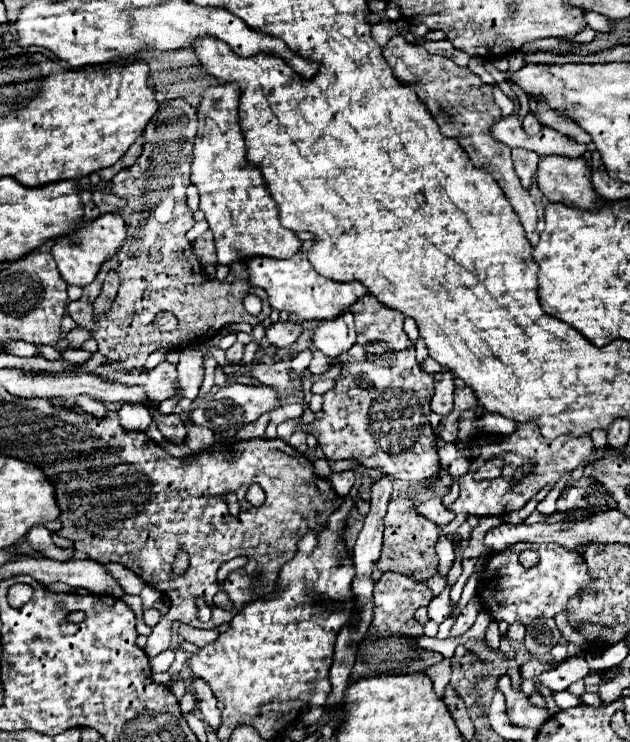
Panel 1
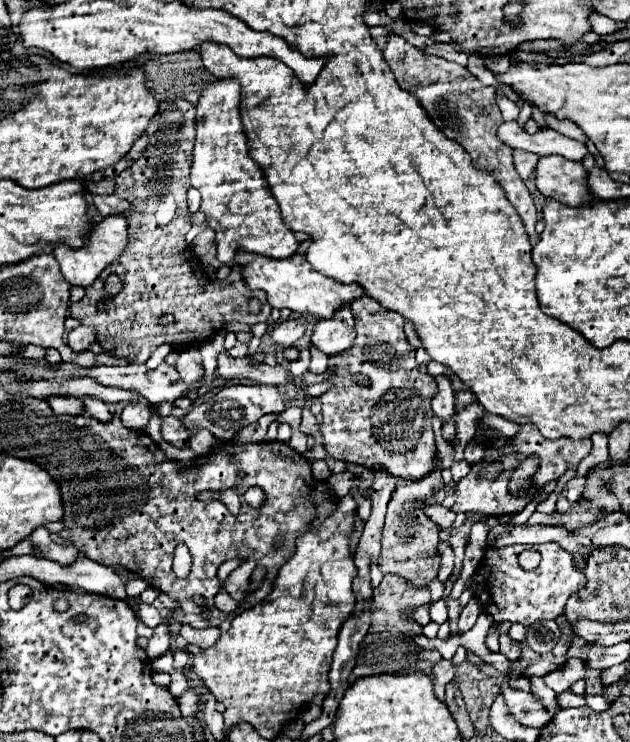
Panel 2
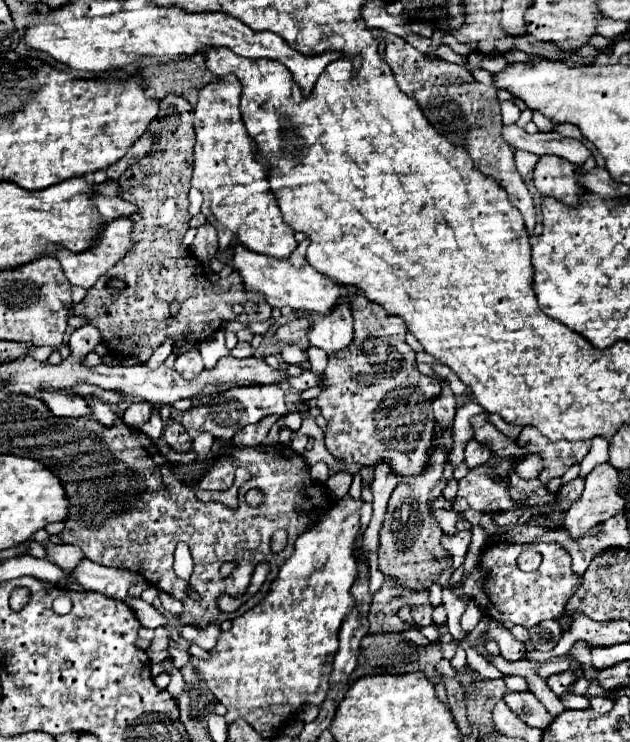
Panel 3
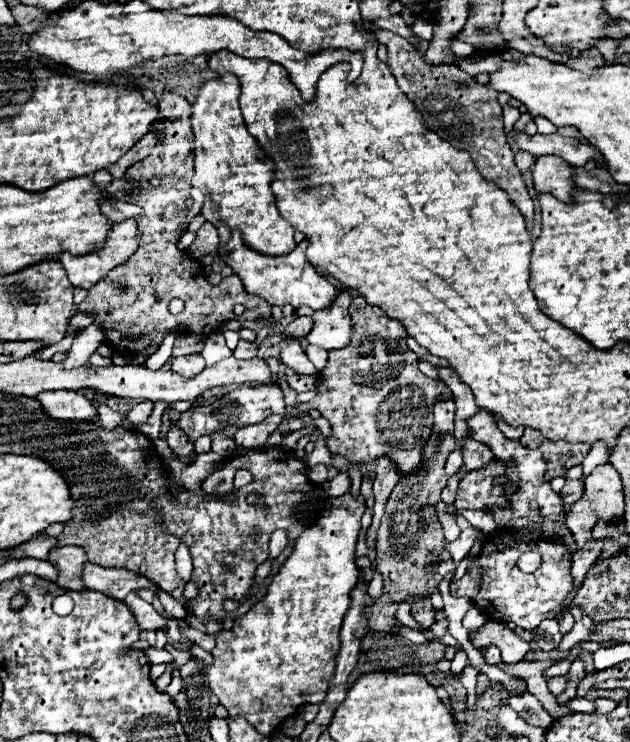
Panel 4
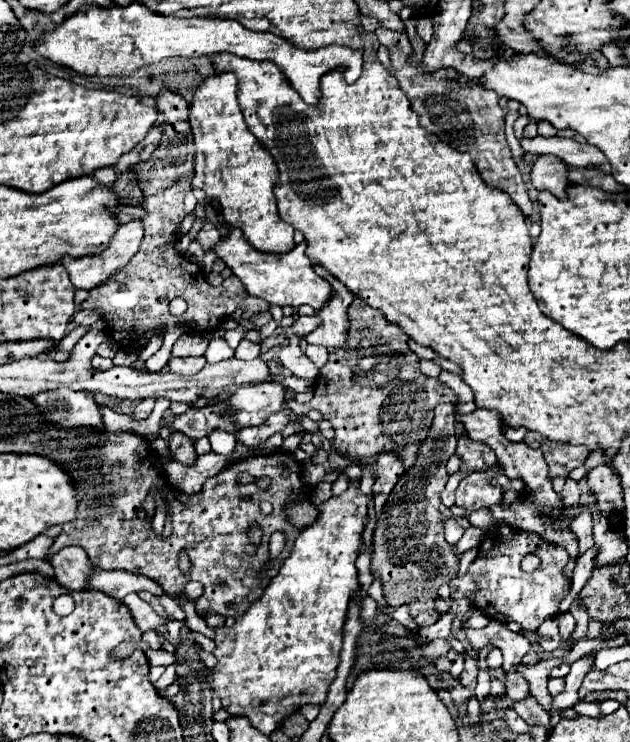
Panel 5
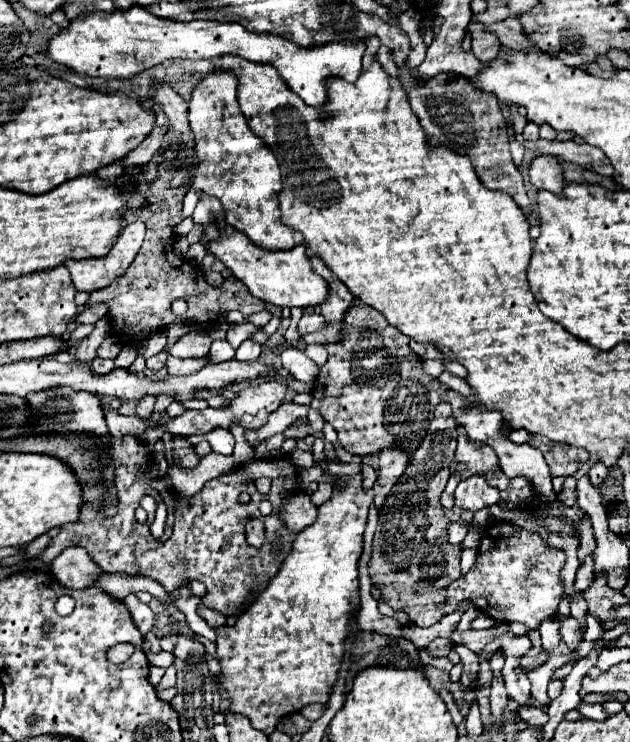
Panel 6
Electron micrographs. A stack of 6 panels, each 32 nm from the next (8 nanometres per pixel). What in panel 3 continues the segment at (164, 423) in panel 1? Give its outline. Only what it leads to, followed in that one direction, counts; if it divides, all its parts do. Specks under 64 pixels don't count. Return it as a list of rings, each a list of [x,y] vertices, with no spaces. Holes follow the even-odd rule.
[[[170,420],[166,430],[164,430],[164,440],[168,442],[168,446],[176,452],[190,452],[192,450],[192,440],[190,436],[186,434],[186,430],[176,422],[176,420]]]

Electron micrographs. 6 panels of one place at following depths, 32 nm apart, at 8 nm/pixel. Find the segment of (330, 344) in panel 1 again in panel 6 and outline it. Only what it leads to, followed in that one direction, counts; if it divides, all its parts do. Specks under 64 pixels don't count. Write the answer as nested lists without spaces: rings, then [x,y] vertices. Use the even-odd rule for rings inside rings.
[[[310,258],[312,262],[312,270],[316,274],[320,274],[326,282],[328,282],[328,296],[326,300],[320,304],[320,312],[322,316],[328,316],[328,328],[324,328],[324,332],[314,332],[314,334],[306,334],[302,336],[304,342],[308,344],[328,344],[328,340],[336,340],[336,336],[340,336],[340,324],[344,322],[344,314],[348,310],[348,304],[352,304],[354,296],[350,294],[350,290],[338,280],[336,274],[332,274],[326,264],[320,258]]]

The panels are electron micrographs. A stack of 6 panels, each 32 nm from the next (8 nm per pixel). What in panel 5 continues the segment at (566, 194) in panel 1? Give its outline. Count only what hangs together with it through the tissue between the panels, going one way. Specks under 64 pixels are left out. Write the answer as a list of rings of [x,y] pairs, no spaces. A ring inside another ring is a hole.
[[[538,156],[532,164],[530,178],[536,190],[548,190],[558,198],[566,196],[568,166],[556,156]]]

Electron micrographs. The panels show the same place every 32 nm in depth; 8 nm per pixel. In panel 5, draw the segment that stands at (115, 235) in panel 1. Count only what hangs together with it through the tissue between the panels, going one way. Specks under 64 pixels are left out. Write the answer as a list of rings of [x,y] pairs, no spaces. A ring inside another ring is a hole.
[[[132,220],[116,230],[116,236],[112,238],[108,252],[102,252],[100,256],[92,256],[92,258],[86,256],[82,260],[64,258],[62,264],[70,272],[72,284],[82,290],[92,290],[106,284],[110,276],[120,268],[124,268],[138,252],[142,236],[144,236],[142,222]]]

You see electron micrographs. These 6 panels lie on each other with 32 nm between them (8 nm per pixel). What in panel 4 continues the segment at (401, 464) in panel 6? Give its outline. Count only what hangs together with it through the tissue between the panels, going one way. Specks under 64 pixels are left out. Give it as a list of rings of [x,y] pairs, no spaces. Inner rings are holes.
[[[380,458],[380,460],[376,460],[374,518],[372,518],[372,526],[368,528],[368,536],[366,536],[368,548],[374,548],[374,536],[376,536],[376,528],[380,526],[380,518],[382,518],[382,514],[384,514],[384,504],[386,504],[392,488],[398,484],[398,480],[400,480],[400,472],[398,472],[394,460],[390,460],[390,458]]]

